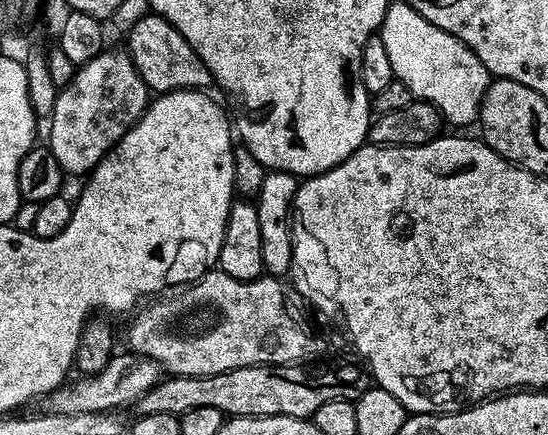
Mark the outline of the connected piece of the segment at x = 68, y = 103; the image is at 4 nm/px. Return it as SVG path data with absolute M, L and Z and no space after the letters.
M103 49L74 72L72 81L67 87L61 88L55 99L48 124L50 124L50 140L48 146L56 161L62 166L67 176L82 175L93 171L94 166L106 156L117 143L136 125L148 106L148 92L140 73L136 73L136 65L132 65L130 53L125 49L110 51Z

